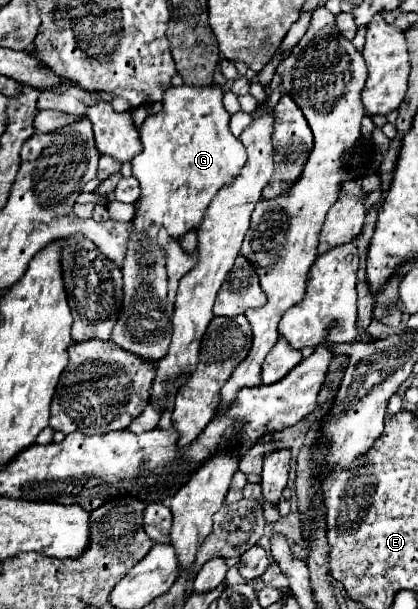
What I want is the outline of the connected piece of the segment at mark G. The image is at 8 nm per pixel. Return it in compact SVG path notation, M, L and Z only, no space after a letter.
M172 86L164 94L164 110L158 114L150 114L142 128L140 128L140 140L144 150L132 160L134 178L140 182L140 198L136 202L136 214L132 218L134 232L128 240L126 258L122 262L122 274L124 274L124 302L122 312L118 316L118 322L112 330L112 342L120 348L124 348L130 354L136 354L148 362L160 362L160 358L168 352L170 346L170 334L172 334L172 314L174 314L174 302L168 300L168 274L166 274L166 254L156 244L160 226L166 228L168 236L176 242L182 242L184 234L190 230L198 230L204 218L204 212L216 192L224 186L228 186L242 166L246 164L246 150L242 142L230 134L230 114L226 114L222 106L222 88L210 86L210 88L196 88L196 86Z

